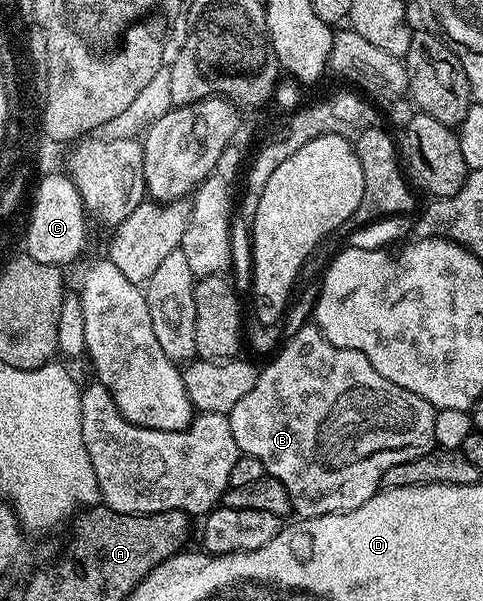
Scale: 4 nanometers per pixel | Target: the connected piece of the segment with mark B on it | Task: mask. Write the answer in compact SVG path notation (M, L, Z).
M308 324L301 330L294 331L292 339L288 343L286 342L275 351L274 357L271 359L273 362L260 370L258 380L254 384L254 388L250 388L250 393L242 396L242 400L238 400L238 404L234 404L228 419L230 420L230 432L234 432L234 440L238 444L240 453L254 456L254 460L258 460L262 464L265 475L278 480L282 484L282 488L286 488L286 496L290 498L292 510L295 513L298 512L297 515L300 518L341 514L366 504L366 500L370 500L370 496L374 496L376 491L381 489L382 476L387 470L394 468L394 464L406 464L406 460L414 460L418 456L429 454L434 449L436 446L434 440L436 407L431 406L426 400L422 400L422 396L414 396L414 392L406 392L406 388L398 388L398 384L390 384L390 380L386 380L386 376L374 372L374 364L370 364L370 360L366 360L366 356L362 356L362 352L350 348L338 348L334 344L330 344L330 340L326 340L326 336L322 336L322 332L315 324Z

